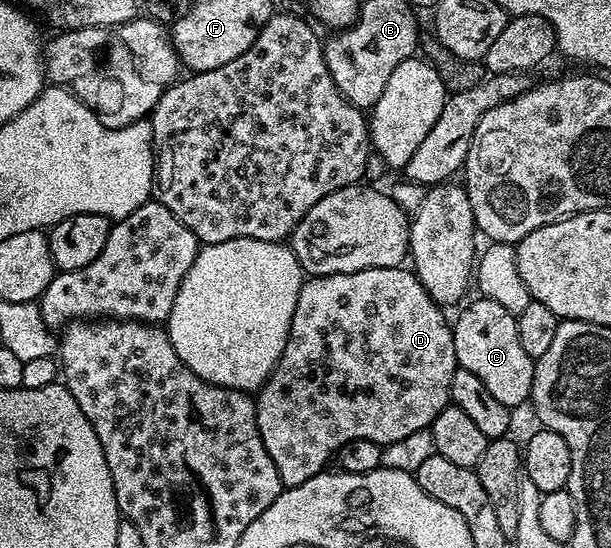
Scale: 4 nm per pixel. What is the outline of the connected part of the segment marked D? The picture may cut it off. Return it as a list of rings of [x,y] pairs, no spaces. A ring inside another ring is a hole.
[[[406,266],[365,268],[331,276],[310,276],[303,283],[300,298],[296,298],[296,314],[292,314],[288,342],[276,362],[274,372],[266,379],[256,396],[260,438],[264,442],[264,450],[268,450],[268,458],[276,462],[276,470],[286,488],[300,486],[308,482],[308,478],[318,475],[329,465],[326,464],[329,460],[331,463],[337,457],[340,446],[344,446],[344,442],[352,442],[356,438],[368,438],[372,442],[385,446],[392,442],[400,442],[400,438],[408,438],[408,434],[425,432],[429,429],[431,422],[440,414],[440,410],[444,410],[451,403],[452,374],[459,368],[454,345],[454,330],[451,321],[449,319],[446,321],[446,316],[442,312],[445,311],[424,290],[418,277]]]

